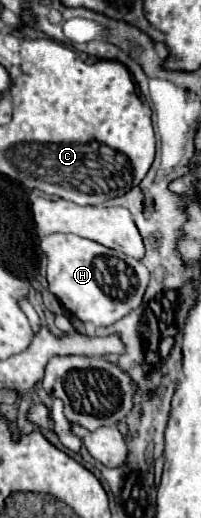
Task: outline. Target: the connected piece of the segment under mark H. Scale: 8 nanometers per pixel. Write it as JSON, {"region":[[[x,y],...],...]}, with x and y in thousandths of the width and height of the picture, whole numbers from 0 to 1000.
{"region":[[[333,450],[214,454],[199,481],[234,492],[244,562],[403,620],[453,620],[463,627],[552,627],[692,593],[711,581],[741,523],[701,504],[512,477],[453,461]]]}

